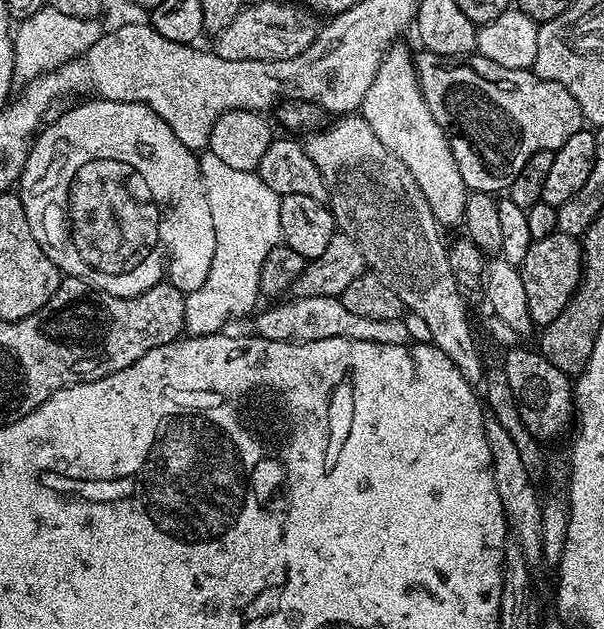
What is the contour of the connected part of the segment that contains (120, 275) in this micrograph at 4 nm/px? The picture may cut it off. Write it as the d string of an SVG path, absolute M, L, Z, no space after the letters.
M94 100L98 101L86 101L83 105L78 105L75 109L70 109L67 113L60 114L50 126L47 124L45 128L35 136L34 143L30 147L30 153L26 157L26 165L22 168L22 176L20 178L20 186L22 185L22 189L20 188L20 196L22 199L22 206L24 207L24 215L28 215L28 227L32 227L32 235L36 235L36 243L40 243L44 255L48 255L48 259L52 259L54 266L63 274L78 277L82 281L85 281L87 285L103 293L111 293L117 297L135 297L144 291L148 291L153 285L159 284L159 282L163 280L162 272L164 272L165 269L165 280L178 288L181 293L187 294L196 291L196 287L200 287L200 283L204 283L204 279L208 279L208 271L212 267L212 255L216 255L216 227L212 227L212 211L208 208L208 195L204 191L202 172L198 166L198 157L196 156L195 150L184 147L184 143L180 143L180 139L176 139L176 131L172 131L172 127L168 127L168 123L164 118L160 115L156 115L156 111L152 111L140 101Z

